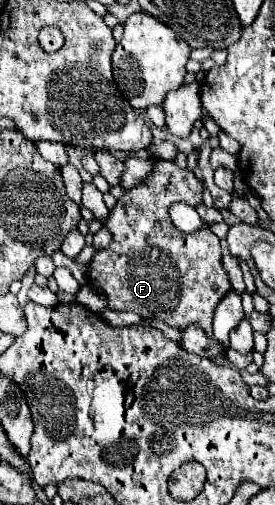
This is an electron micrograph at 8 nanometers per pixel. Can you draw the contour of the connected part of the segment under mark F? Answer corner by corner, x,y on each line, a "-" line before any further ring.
158,159
152,165
150,175
124,193
106,219
106,227
112,231
112,243
96,251
88,265
88,281
108,299
108,307
114,311
134,311
142,317
162,319
174,329
186,329
190,323
200,323
202,329
212,337
212,313
220,303
220,297
232,289
228,271
222,265
220,239
210,229
200,229
196,233
182,233
172,225
168,207
172,203
185,202
197,206
203,202
203,185
192,171
180,169
174,161

